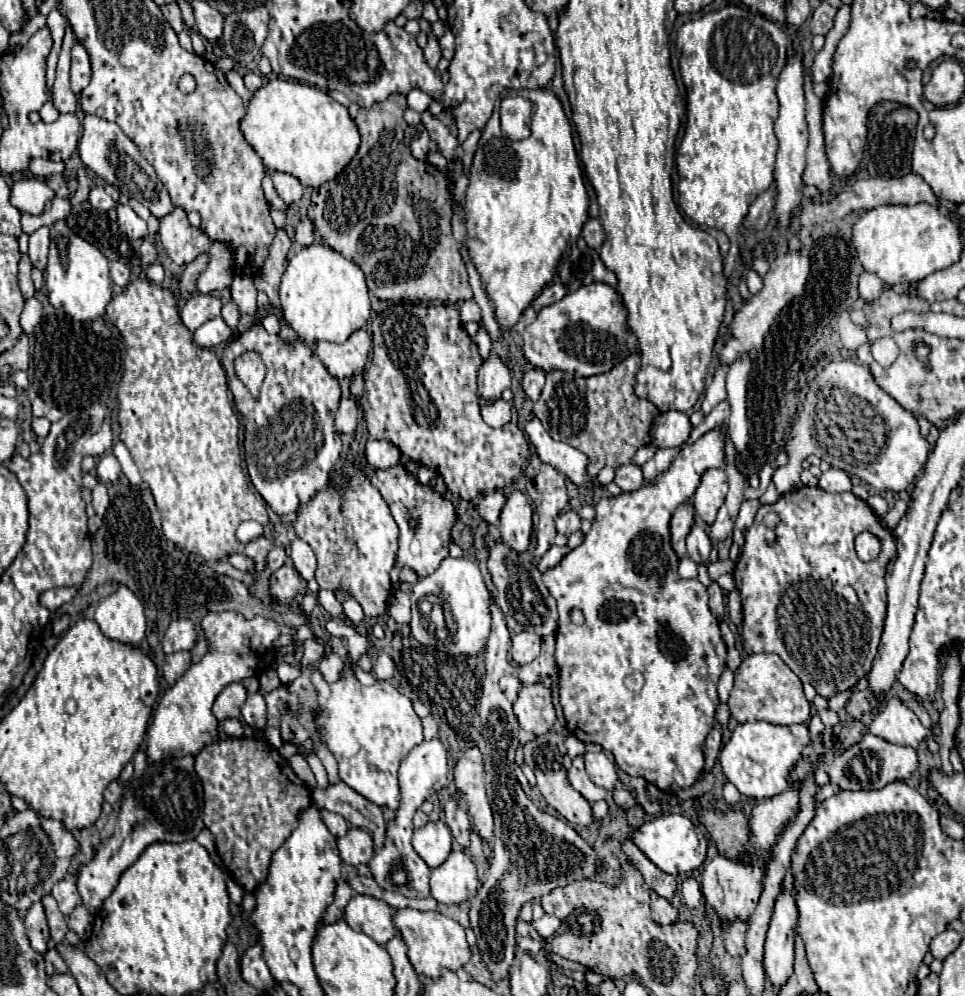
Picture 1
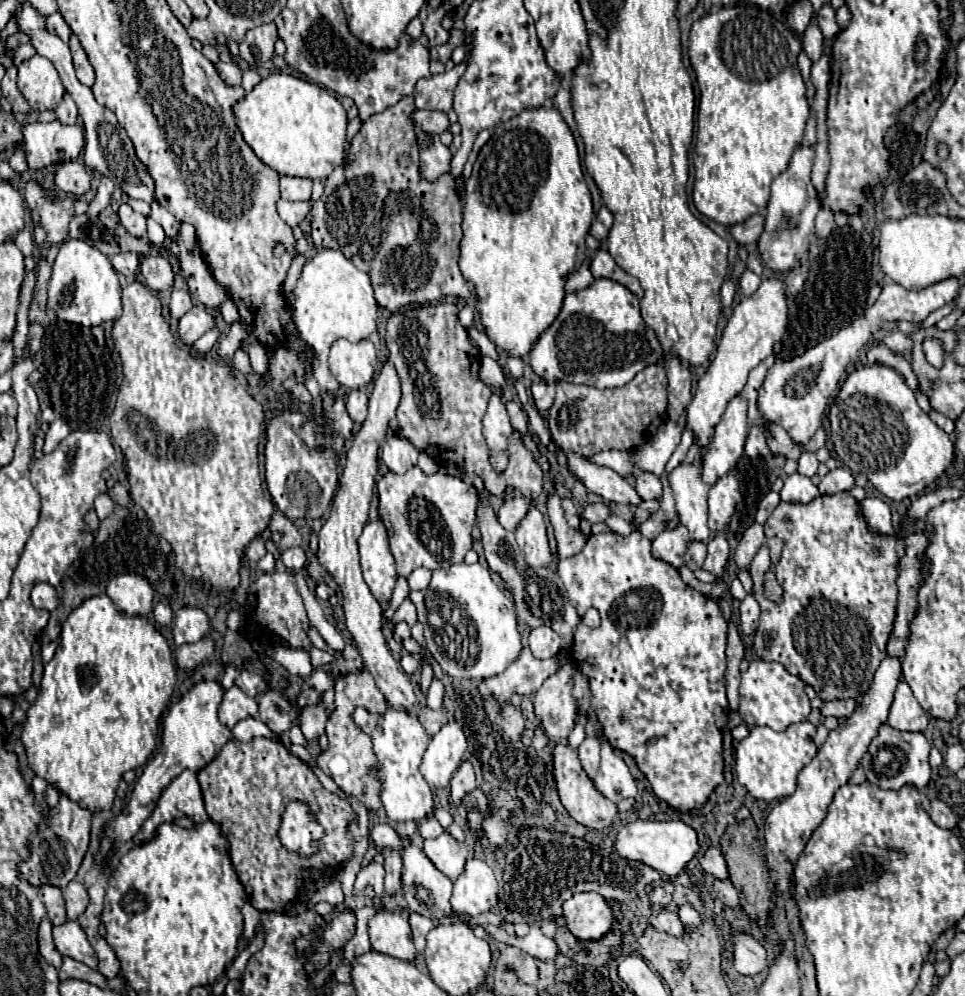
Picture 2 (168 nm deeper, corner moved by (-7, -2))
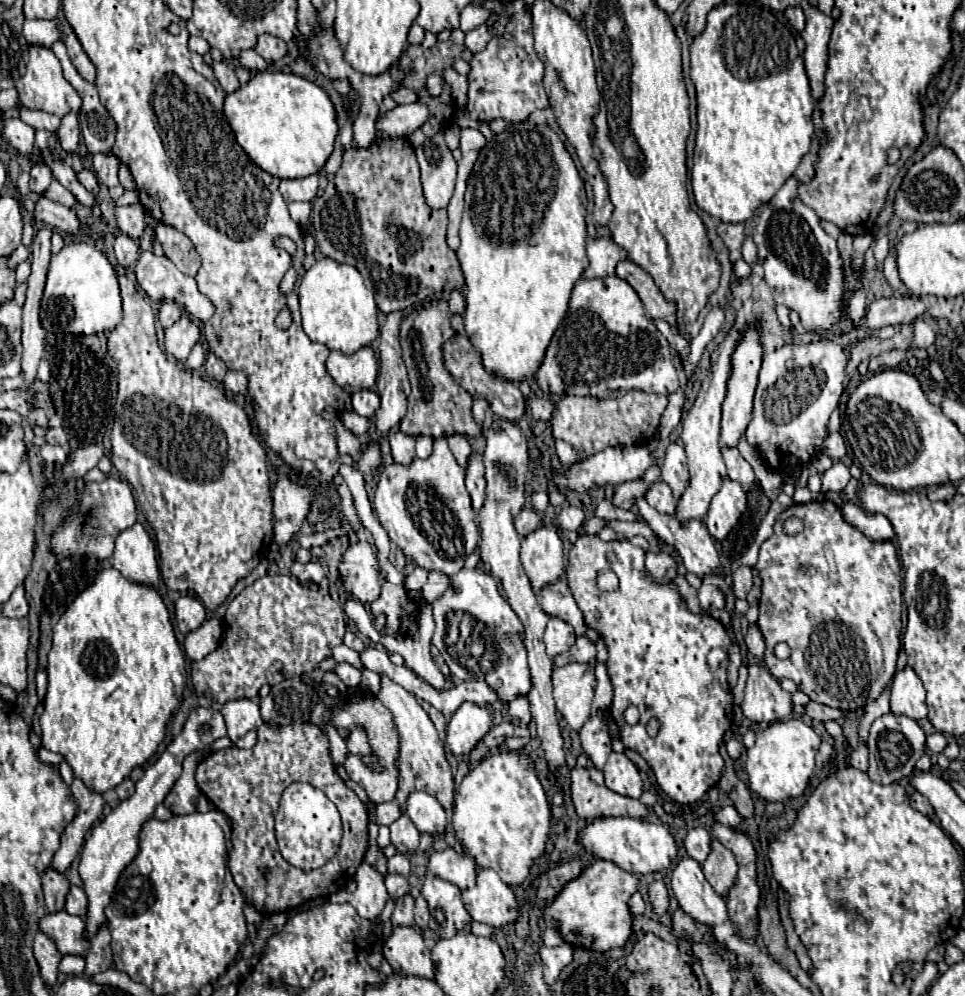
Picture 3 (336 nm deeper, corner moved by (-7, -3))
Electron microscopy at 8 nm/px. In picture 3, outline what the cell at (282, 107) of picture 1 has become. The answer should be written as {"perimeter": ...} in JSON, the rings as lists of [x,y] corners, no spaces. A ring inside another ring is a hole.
{"perimeter":[[[260,71],[224,99],[224,115],[238,145],[266,173],[296,179],[318,173],[334,149],[338,135],[336,111],[330,97],[312,81],[280,71]]]}

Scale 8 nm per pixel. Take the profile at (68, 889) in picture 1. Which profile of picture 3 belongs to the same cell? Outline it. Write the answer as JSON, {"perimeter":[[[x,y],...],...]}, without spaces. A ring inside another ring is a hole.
{"perimeter":[[[76,885],[70,887],[70,893],[66,897],[66,911],[70,915],[78,915],[78,917],[86,917],[86,907],[88,907],[88,899],[84,895],[84,891]]]}

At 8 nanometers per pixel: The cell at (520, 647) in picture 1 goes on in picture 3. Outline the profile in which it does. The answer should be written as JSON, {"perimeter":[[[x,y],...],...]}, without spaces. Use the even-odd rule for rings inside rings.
{"perimeter":[[[550,617],[546,625],[546,633],[544,633],[544,645],[546,645],[548,657],[552,659],[560,653],[566,653],[574,645],[574,641],[576,641],[576,635],[570,623],[558,617]]]}

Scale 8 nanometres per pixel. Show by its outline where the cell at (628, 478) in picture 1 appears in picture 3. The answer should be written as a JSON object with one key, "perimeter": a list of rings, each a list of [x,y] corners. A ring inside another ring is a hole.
{"perimeter":[[[658,479],[646,493],[646,501],[650,507],[654,507],[658,513],[666,513],[666,515],[674,515],[676,513],[676,499],[670,491],[670,487],[666,483],[662,483],[662,479]]]}

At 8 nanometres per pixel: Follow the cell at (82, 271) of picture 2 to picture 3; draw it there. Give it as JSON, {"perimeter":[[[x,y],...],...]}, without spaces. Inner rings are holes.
{"perimeter":[[[68,243],[56,255],[52,255],[48,281],[40,305],[40,319],[46,331],[60,329],[72,335],[96,335],[112,331],[122,321],[122,303],[116,271],[106,255],[96,249],[96,245]]]}

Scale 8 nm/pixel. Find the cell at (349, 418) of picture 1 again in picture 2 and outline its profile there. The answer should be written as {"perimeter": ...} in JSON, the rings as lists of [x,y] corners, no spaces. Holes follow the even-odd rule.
{"perimeter":[[[352,390],[346,398],[346,408],[348,408],[350,418],[356,424],[362,424],[366,420],[366,414],[368,414],[368,398],[366,398],[364,390]]]}

